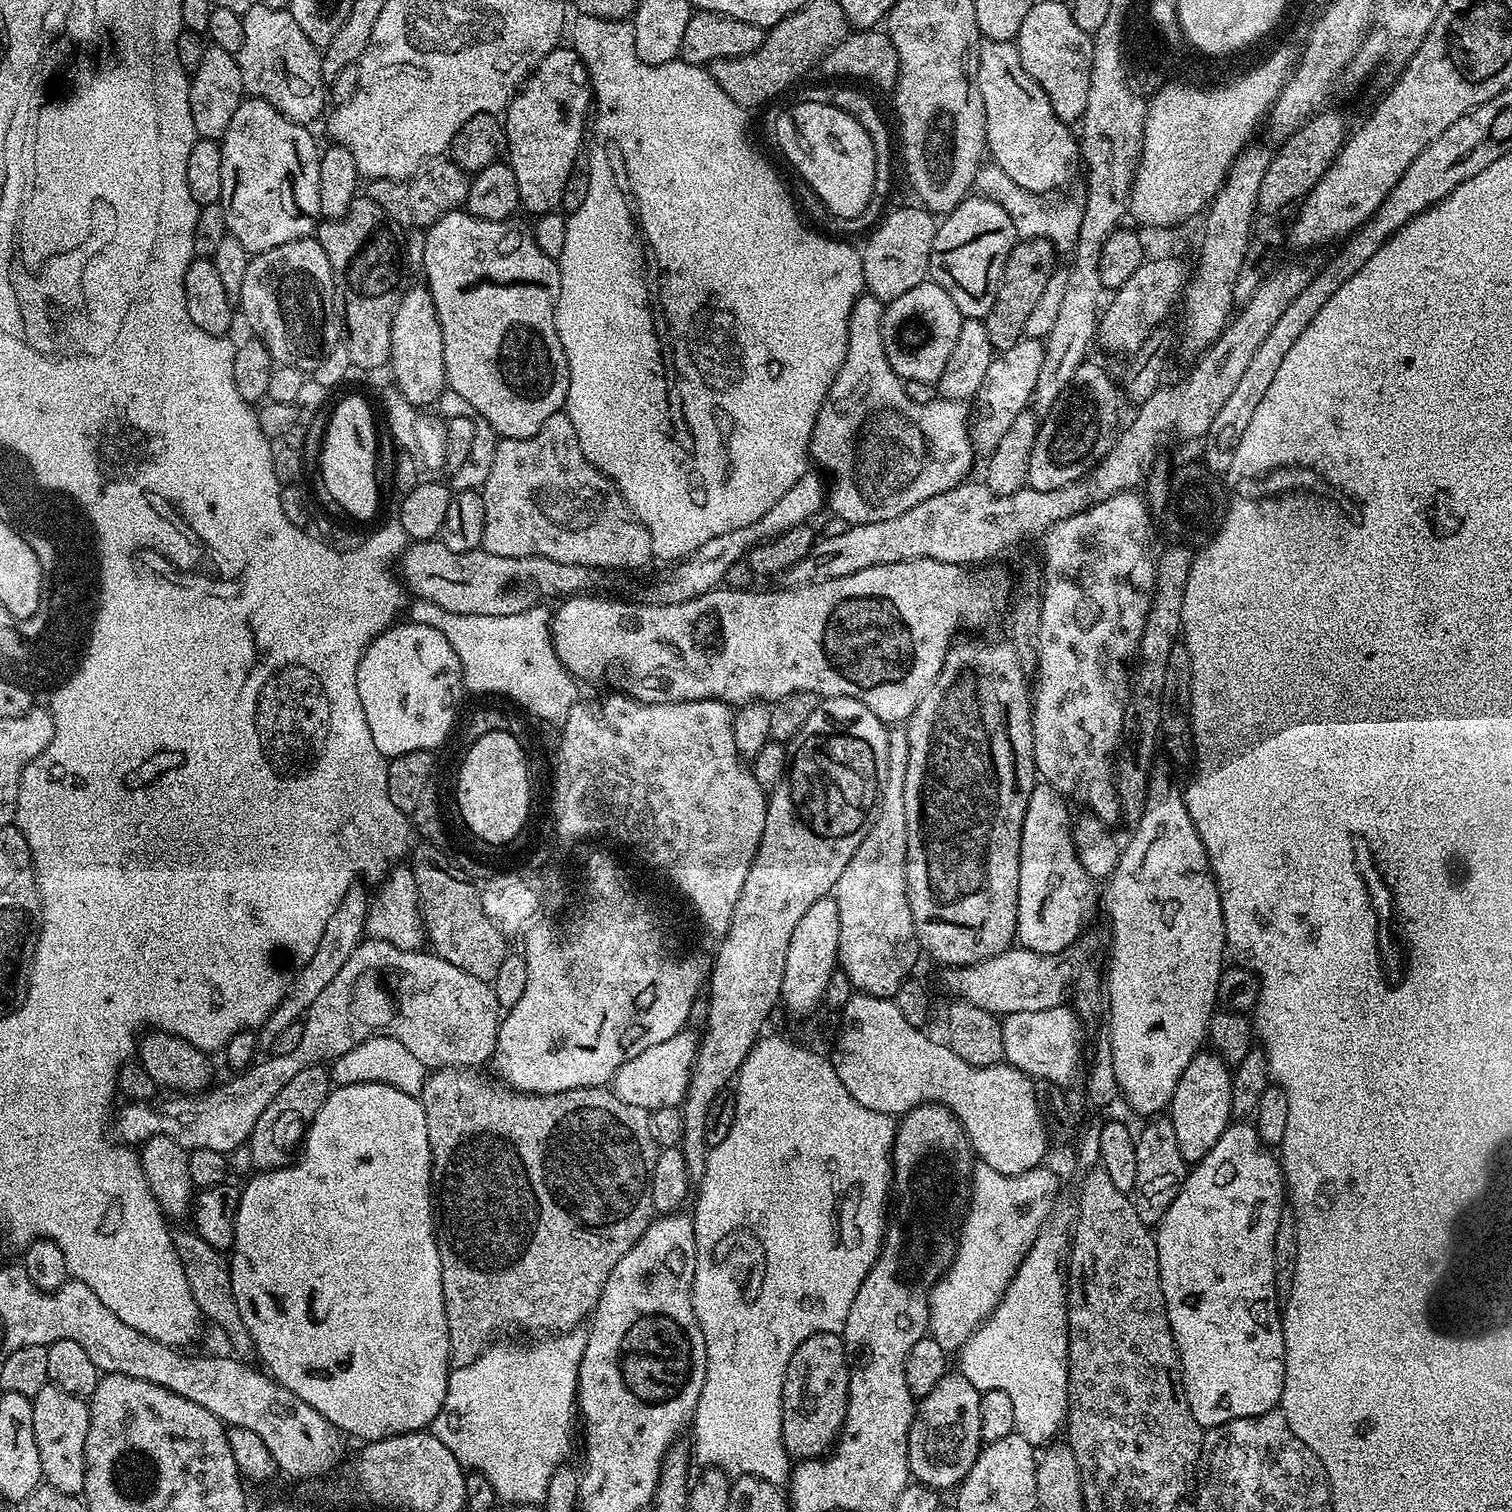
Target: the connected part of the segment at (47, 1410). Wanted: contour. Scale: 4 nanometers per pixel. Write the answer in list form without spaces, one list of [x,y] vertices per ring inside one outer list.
[[[48,1383],[36,1396],[31,1397],[34,1414],[34,1434],[36,1445],[40,1448],[40,1457],[45,1466],[52,1464],[51,1469],[55,1483],[60,1486],[79,1485],[84,1478],[82,1467],[82,1446],[86,1442],[88,1429],[88,1406],[79,1396],[72,1396]]]

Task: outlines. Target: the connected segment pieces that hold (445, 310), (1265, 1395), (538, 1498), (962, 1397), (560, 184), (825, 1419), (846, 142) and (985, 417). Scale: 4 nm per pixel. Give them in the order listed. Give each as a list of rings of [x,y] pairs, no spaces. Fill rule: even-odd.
[[[453,210],[445,214],[436,224],[427,229],[424,240],[424,272],[428,275],[426,287],[434,298],[434,306],[438,314],[438,322],[442,330],[442,346],[444,347],[444,379],[447,387],[453,392],[462,394],[493,430],[497,437],[509,440],[525,440],[538,430],[554,413],[564,408],[564,399],[568,393],[568,363],[566,354],[562,350],[562,342],[558,342],[558,330],[554,326],[554,310],[560,289],[560,266],[555,259],[548,257],[536,245],[533,237],[520,228],[515,228],[515,223],[506,220],[483,220],[471,216],[467,210]]]
[[[1248,1122],[1229,1123],[1228,1129],[1214,1142],[1206,1158],[1195,1161],[1194,1167],[1184,1179],[1180,1193],[1174,1198],[1170,1210],[1160,1219],[1155,1229],[1156,1249],[1160,1263],[1162,1294],[1166,1298],[1166,1314],[1170,1318],[1170,1330],[1180,1351],[1180,1365],[1184,1371],[1184,1389],[1190,1410],[1200,1423],[1201,1429],[1217,1428],[1238,1418],[1261,1416],[1273,1411],[1279,1405],[1284,1389],[1284,1325],[1282,1304],[1276,1290],[1276,1236],[1282,1231],[1280,1215],[1286,1212],[1286,1185],[1282,1165],[1275,1155],[1268,1153],[1266,1145],[1260,1141],[1261,1133]]]
[[[562,1334],[556,1339],[558,1340],[544,1340],[541,1344],[534,1345],[533,1348],[519,1348],[516,1344],[493,1343],[491,1346],[485,1347],[474,1362],[453,1367],[448,1373],[448,1393],[444,1399],[444,1411],[434,1417],[430,1425],[432,1435],[438,1437],[449,1448],[460,1467],[473,1472],[481,1472],[486,1478],[486,1482],[490,1482],[490,1486],[494,1486],[497,1501],[503,1502],[505,1505],[539,1505],[547,1494],[547,1484],[550,1482],[551,1476],[568,1460],[568,1451],[572,1448],[572,1412],[574,1416],[578,1408],[580,1359],[584,1353],[584,1345],[578,1340],[576,1344],[572,1334]]]
[[[946,1374],[934,1390],[919,1397],[908,1435],[908,1462],[913,1481],[933,1490],[955,1489],[970,1474],[982,1447],[980,1394],[965,1376]]]
[[[557,46],[553,52],[546,54],[540,63],[528,73],[515,96],[508,101],[508,107],[502,116],[504,138],[506,141],[506,162],[518,178],[518,194],[523,211],[541,214],[555,212],[560,208],[560,199],[566,182],[570,178],[577,156],[581,155],[580,143],[585,143],[584,115],[589,115],[594,93],[585,68],[576,49],[571,46]]]
[[[819,1332],[810,1338],[806,1338],[806,1342],[802,1342],[798,1346],[798,1350],[794,1350],[794,1354],[790,1358],[790,1366],[786,1366],[786,1374],[784,1375],[784,1385],[782,1386],[782,1434],[780,1439],[784,1445],[784,1449],[788,1451],[789,1457],[792,1458],[812,1458],[817,1454],[824,1454],[833,1447],[840,1435],[840,1427],[844,1425],[844,1411],[848,1405],[848,1381],[846,1379],[850,1364],[850,1357],[845,1349],[843,1339],[834,1332]]]
[[[804,100],[784,112],[776,120],[776,140],[788,160],[796,160],[796,172],[816,191],[816,196],[826,207],[844,220],[855,221],[874,194],[876,155],[870,134],[850,114],[820,100]]]
[[[1021,338],[1010,350],[996,352],[990,362],[990,370],[986,370],[986,382],[982,382],[978,403],[980,413],[975,413],[970,424],[970,444],[981,452],[984,458],[992,455],[992,451],[1002,442],[1006,430],[1018,414],[1022,414],[1032,403],[1032,391],[1038,382],[1038,370],[1042,370],[1044,357],[1044,340]]]

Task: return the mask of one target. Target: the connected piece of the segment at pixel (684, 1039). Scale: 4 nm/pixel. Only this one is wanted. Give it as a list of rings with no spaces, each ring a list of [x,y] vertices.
[[[685,1030],[676,1032],[674,1038],[660,1040],[658,1046],[644,1048],[638,1058],[630,1058],[615,1072],[610,1081],[611,1091],[622,1098],[622,1102],[630,1102],[632,1106],[649,1110],[683,1105],[688,1095],[688,1083],[692,1080],[697,1047],[697,1033]]]

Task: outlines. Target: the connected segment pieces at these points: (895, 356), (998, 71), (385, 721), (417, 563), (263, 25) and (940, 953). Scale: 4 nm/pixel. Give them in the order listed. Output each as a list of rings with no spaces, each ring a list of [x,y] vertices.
[[[931,282],[916,285],[901,297],[888,302],[880,322],[880,333],[886,358],[896,375],[903,381],[935,384],[954,351],[954,342],[958,342],[961,319],[958,306],[954,306],[950,294],[946,294],[942,286]]]
[[[984,40],[978,54],[978,74],[976,85],[982,94],[982,106],[986,114],[986,148],[993,156],[995,167],[1003,172],[1007,179],[1018,187],[1041,194],[1049,194],[1055,188],[1060,188],[1072,176],[1072,167],[1078,164],[1078,140],[1073,129],[1054,114],[1050,106],[1050,98],[1026,74],[1022,66],[1022,58],[1018,54],[1015,43],[1007,40]]]
[[[403,623],[387,628],[369,644],[356,675],[370,738],[389,757],[441,747],[453,735],[452,719],[464,688],[464,671],[448,639],[430,626]]]
[[[439,538],[409,543],[399,561],[398,572],[407,591],[413,597],[434,602],[442,606],[442,610],[450,610],[454,614],[486,614],[487,616],[522,614],[527,609],[528,600],[532,600],[538,590],[549,592],[552,598],[559,595],[560,598],[566,598],[583,593],[587,589],[584,587],[591,582],[593,576],[586,566],[554,562],[545,556],[495,556],[483,550],[455,552],[447,548]]]
[[[263,2],[253,3],[247,12],[243,13],[242,46],[235,53],[236,61],[242,74],[245,93],[257,100],[264,100],[274,106],[287,120],[296,124],[311,125],[311,120],[323,117],[324,100],[326,104],[326,77],[322,74],[320,65],[321,49],[302,34],[302,26],[294,22],[291,12],[283,8],[271,8]]]
[[[1011,642],[1004,644],[953,643],[948,649],[938,678],[926,690],[922,702],[906,721],[910,758],[906,766],[906,890],[910,902],[910,914],[914,918],[916,938],[925,953],[928,952],[944,966],[967,966],[988,960],[1013,947],[1017,939],[1019,906],[1019,868],[1022,850],[1023,820],[1027,803],[1038,783],[1034,746],[1032,745],[1032,713],[1034,700],[1030,695],[1030,680],[1020,665],[1018,654]]]

